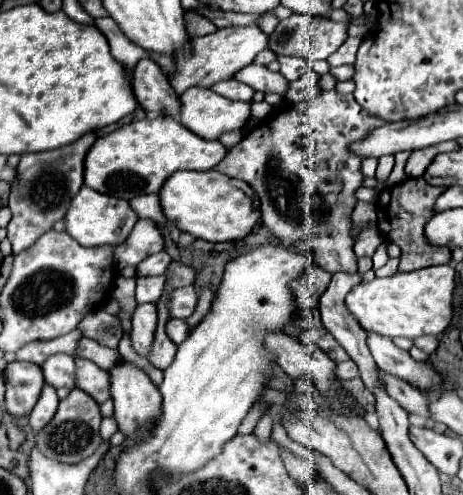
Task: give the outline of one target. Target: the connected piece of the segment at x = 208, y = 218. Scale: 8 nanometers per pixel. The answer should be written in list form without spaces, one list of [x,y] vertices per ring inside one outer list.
[[[217,170],[207,172],[175,172],[159,192],[161,206],[167,218],[179,226],[179,230],[189,232],[193,238],[209,242],[231,242],[241,240],[255,224],[261,220],[259,198],[255,190],[243,182],[229,178]]]

